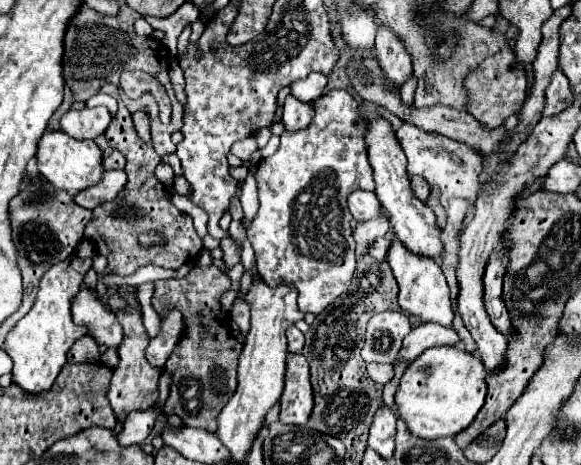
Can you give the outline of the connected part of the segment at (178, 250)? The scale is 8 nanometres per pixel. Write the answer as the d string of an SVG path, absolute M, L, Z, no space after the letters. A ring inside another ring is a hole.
M104 84L100 88L100 92L106 92L106 94L110 94L118 100L118 112L116 112L114 120L110 122L110 126L106 130L106 138L108 138L108 144L114 150L120 150L128 160L128 164L126 164L128 186L120 192L120 198L116 202L108 202L108 204L102 204L100 208L96 208L94 222L92 220L88 222L88 226L84 230L84 236L90 242L94 240L96 254L102 254L108 260L108 268L118 276L132 276L138 268L154 264L154 258L156 258L156 266L180 268L182 264L194 260L200 254L200 250L204 248L202 240L196 234L192 218L188 214L180 212L178 208L174 208L166 200L164 186L154 176L154 168L160 164L160 156L152 150L152 146L148 146L136 134L132 114L120 102L118 88L114 84ZM150 230L156 230L158 234L162 234L166 242L156 244L156 246L152 244L148 248L140 246L138 236L142 232L150 232Z

